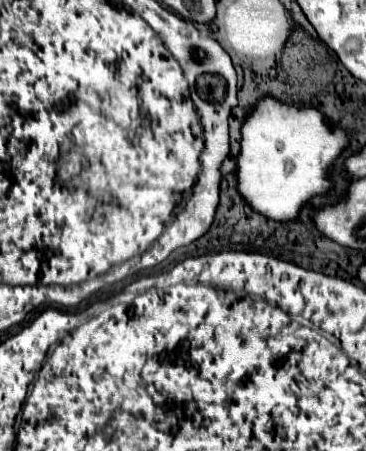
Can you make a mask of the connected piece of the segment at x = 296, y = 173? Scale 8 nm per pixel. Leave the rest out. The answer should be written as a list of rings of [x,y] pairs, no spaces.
[[[262,98],[242,126],[242,148],[236,172],[240,194],[266,218],[278,222],[296,220],[300,206],[328,192],[328,170],[346,146],[348,136],[344,130],[328,126],[318,110],[282,104],[276,98]]]

